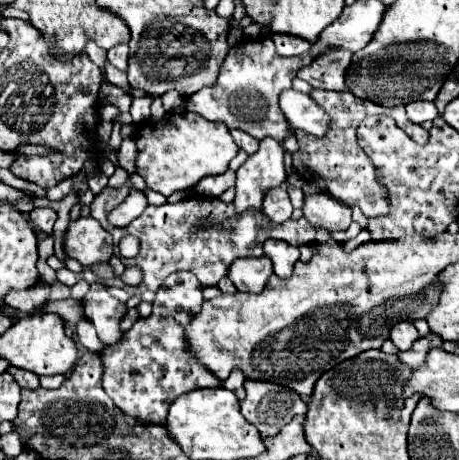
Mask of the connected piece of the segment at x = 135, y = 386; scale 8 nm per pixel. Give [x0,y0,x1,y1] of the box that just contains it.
[101,271,221,425]

